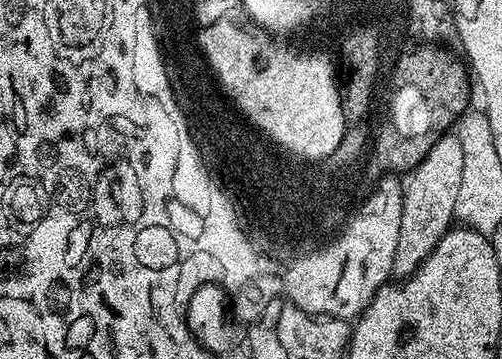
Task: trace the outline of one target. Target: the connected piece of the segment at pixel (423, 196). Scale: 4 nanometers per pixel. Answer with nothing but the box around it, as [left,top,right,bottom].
[393,134,464,278]

